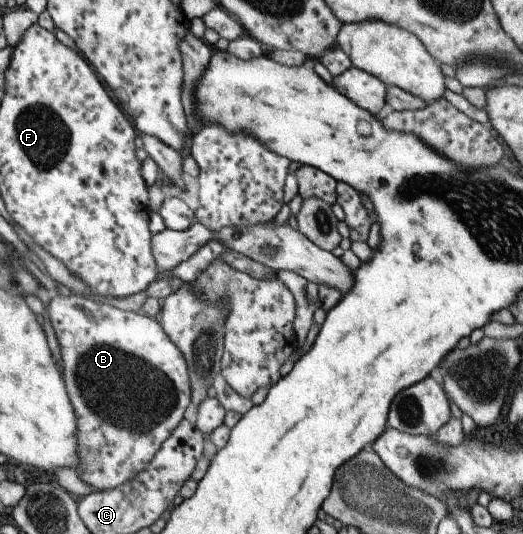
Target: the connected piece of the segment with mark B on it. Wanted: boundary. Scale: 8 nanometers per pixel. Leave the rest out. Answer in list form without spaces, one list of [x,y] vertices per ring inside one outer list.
[[[77,293],[68,296],[57,295],[50,299],[48,304],[48,319],[53,334],[57,340],[60,350],[61,366],[63,366],[63,380],[65,380],[65,392],[69,396],[69,402],[77,416],[76,430],[76,452],[79,453],[80,463],[74,470],[76,475],[93,491],[108,491],[116,486],[128,483],[146,469],[150,460],[155,456],[161,443],[170,435],[170,432],[183,419],[183,412],[187,410],[190,401],[190,382],[188,381],[185,359],[177,347],[165,336],[161,325],[144,315],[142,311],[124,311],[111,305],[97,303]]]

